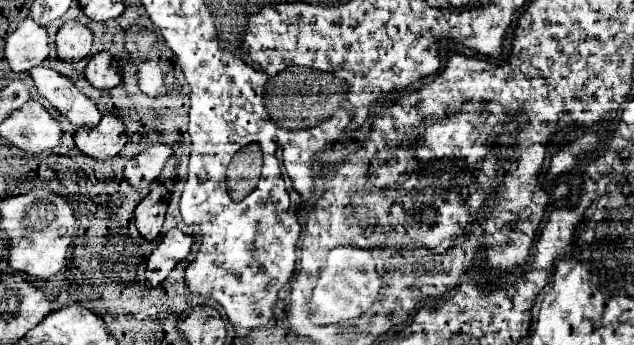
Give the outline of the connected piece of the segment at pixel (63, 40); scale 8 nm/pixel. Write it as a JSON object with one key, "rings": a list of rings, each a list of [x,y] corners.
{"rings":[[[66,22],[56,34],[56,54],[62,62],[80,62],[90,54],[92,32],[80,22]]]}

